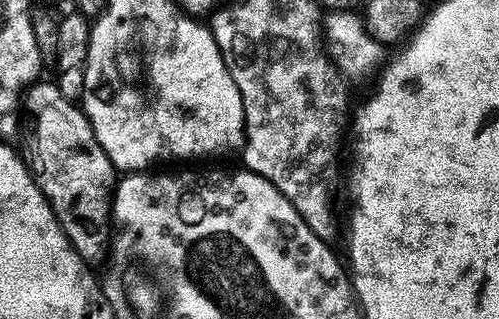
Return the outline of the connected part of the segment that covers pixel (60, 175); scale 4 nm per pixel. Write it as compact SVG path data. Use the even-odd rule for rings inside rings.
M46 79L38 80L36 83L29 86L25 90L23 98L23 125L30 129L29 133L29 157L27 153L27 164L29 172L33 174L33 178L37 180L38 187L43 191L43 195L49 200L49 206L53 209L53 214L57 217L57 222L63 227L63 231L69 236L69 242L75 247L75 251L79 256L86 261L86 263L93 263L96 257L104 258L107 250L111 245L111 214L113 211L113 191L119 180L118 170L113 168L111 159L107 159L107 155L103 151L103 147L99 147L99 139L95 139L95 131L91 127L89 120L85 118L85 111L80 104L67 100L59 91L59 87L52 81L45 81Z

